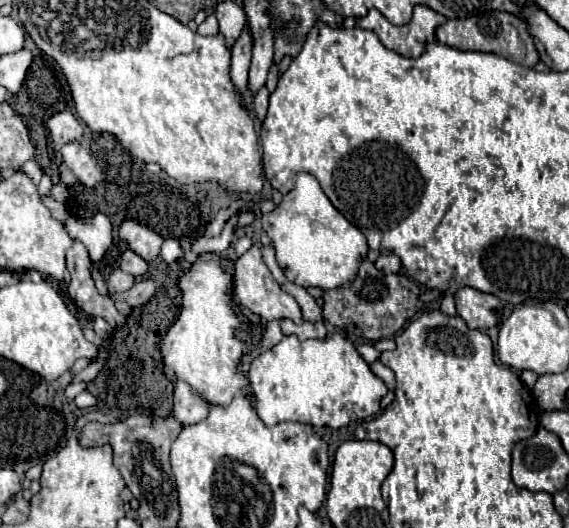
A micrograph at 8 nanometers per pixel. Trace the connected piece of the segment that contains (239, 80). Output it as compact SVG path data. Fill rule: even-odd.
M243 28L241 36L237 38L237 42L231 48L231 78L235 88L243 94L247 90L247 74L249 74L249 66L251 66L251 34L249 28Z

